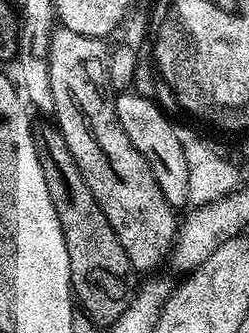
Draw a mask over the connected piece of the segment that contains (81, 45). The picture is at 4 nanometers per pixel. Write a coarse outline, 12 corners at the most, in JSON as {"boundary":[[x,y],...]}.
{"boundary":[[55,28],[52,117],[100,211],[150,273],[180,221],[116,119],[110,49]]}

